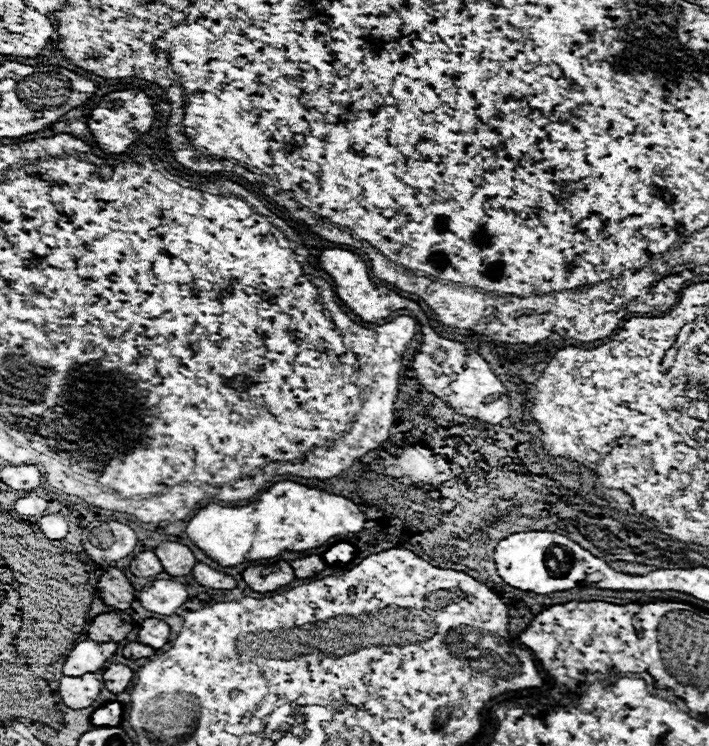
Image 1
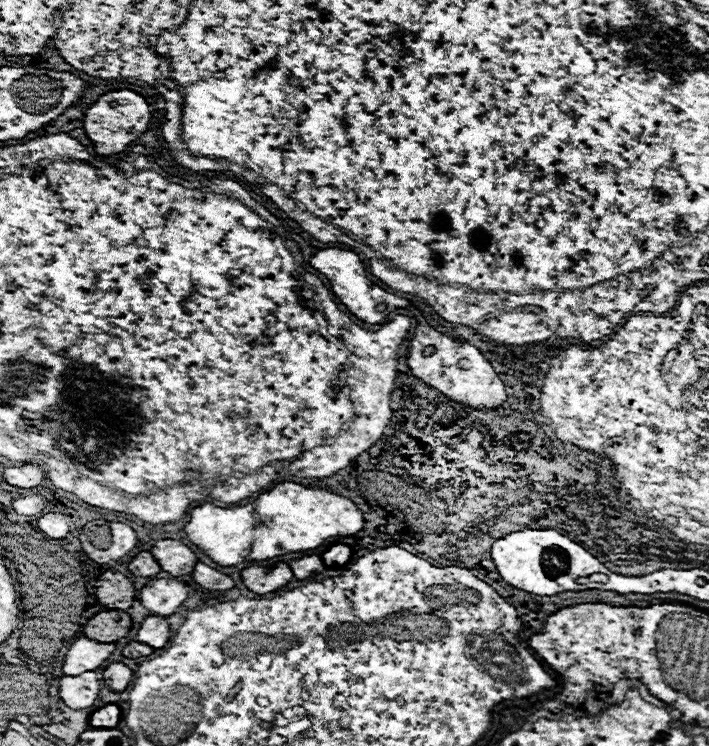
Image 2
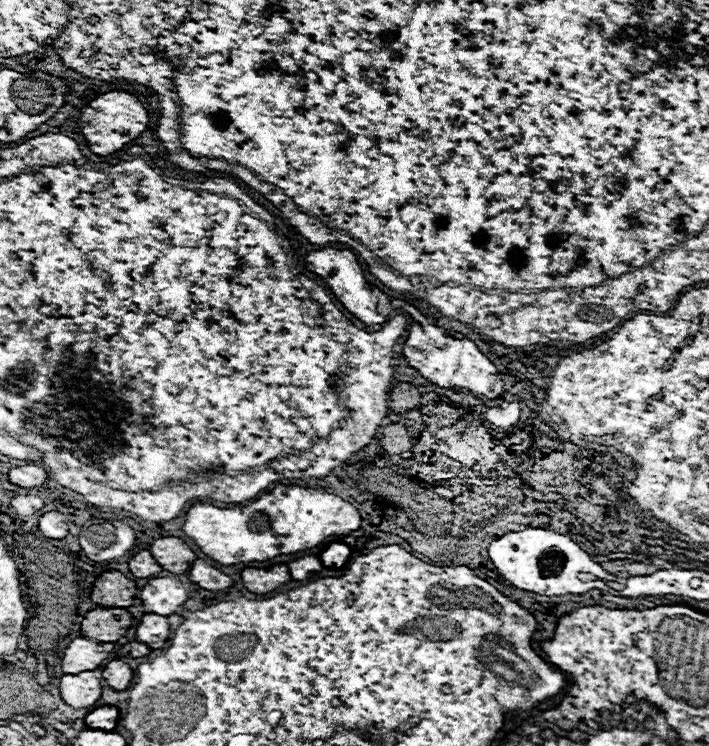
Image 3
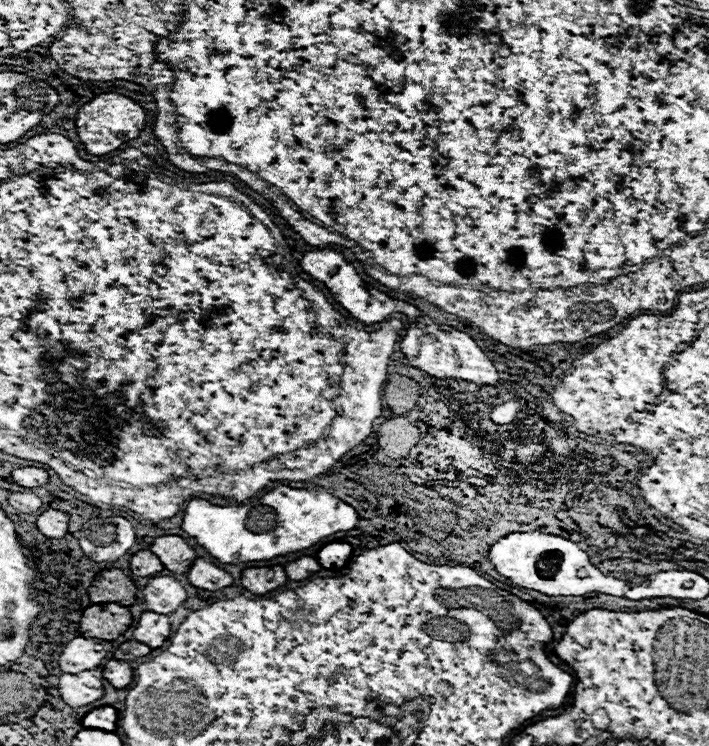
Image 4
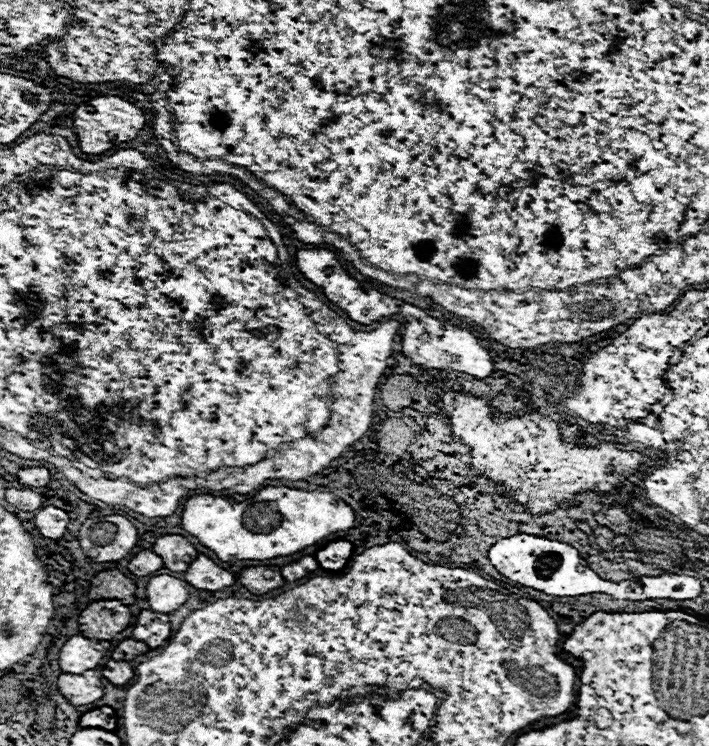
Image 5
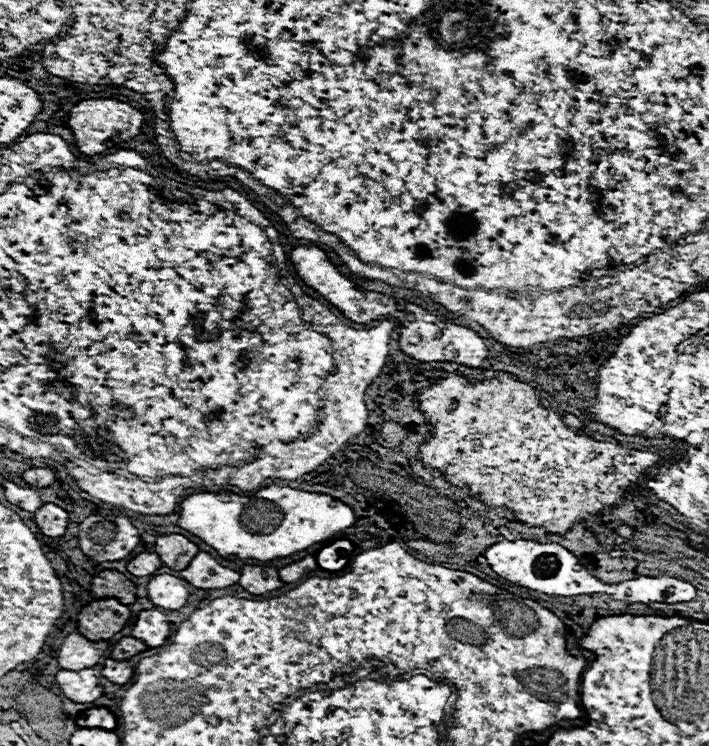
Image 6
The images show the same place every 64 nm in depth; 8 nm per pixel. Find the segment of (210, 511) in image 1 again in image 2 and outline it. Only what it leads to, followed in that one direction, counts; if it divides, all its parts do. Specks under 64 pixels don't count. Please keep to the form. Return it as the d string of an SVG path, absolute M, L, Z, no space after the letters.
M280 482L246 506L220 508L204 504L194 508L184 532L216 564L234 566L248 560L268 560L288 552L312 550L332 536L352 536L362 526L362 512L352 500L294 482Z

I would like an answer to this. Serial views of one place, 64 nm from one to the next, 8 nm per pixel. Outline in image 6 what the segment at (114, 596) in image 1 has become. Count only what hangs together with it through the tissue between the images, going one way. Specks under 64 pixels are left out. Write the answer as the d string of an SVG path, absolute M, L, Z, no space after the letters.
M104 570L94 576L90 594L92 598L116 598L120 604L136 602L136 586L118 570Z

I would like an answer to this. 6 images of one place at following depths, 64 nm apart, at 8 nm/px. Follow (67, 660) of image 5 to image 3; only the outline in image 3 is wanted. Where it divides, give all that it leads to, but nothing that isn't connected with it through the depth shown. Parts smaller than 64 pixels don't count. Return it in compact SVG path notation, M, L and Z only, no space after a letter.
M80 636L72 640L70 646L66 648L62 658L62 670L64 674L96 670L98 666L102 666L102 662L110 656L112 650L114 650L112 642L96 642Z

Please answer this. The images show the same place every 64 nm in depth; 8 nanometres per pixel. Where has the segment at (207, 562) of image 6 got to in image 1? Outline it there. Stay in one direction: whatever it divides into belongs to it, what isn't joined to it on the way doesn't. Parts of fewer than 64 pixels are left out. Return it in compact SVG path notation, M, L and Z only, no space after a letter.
M196 564L194 570L192 570L192 576L196 578L196 582L200 586L206 586L206 588L216 588L216 590L234 590L236 588L236 580L228 574L222 574L206 564Z

